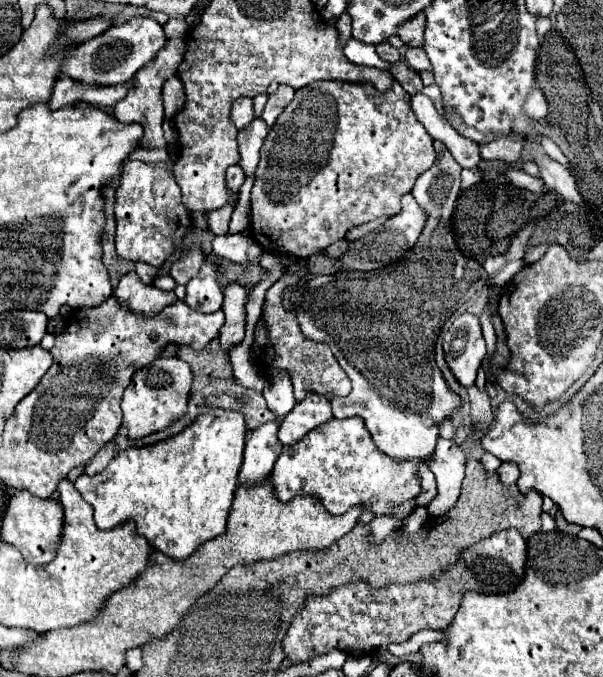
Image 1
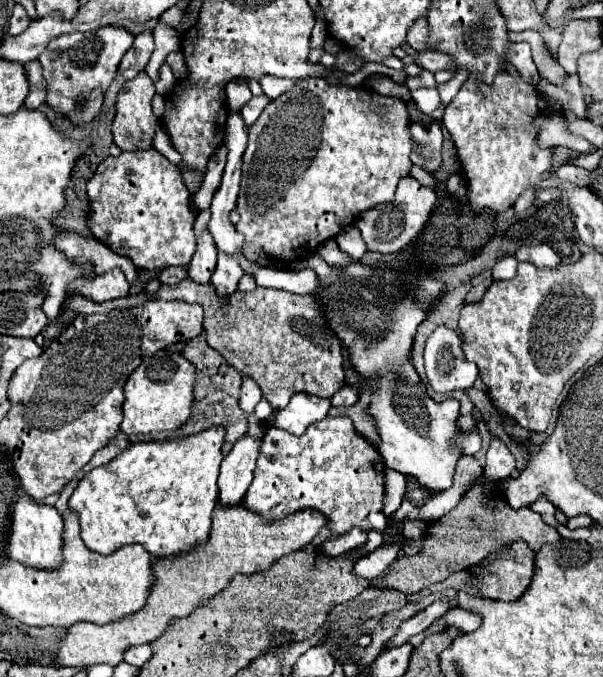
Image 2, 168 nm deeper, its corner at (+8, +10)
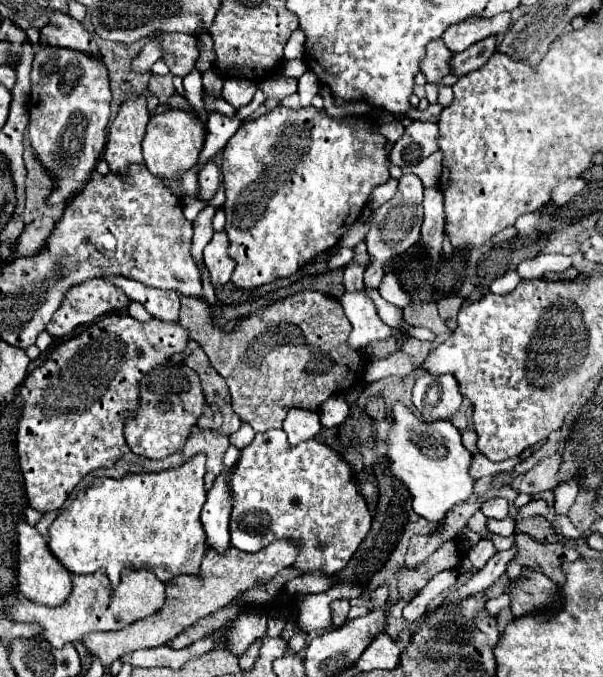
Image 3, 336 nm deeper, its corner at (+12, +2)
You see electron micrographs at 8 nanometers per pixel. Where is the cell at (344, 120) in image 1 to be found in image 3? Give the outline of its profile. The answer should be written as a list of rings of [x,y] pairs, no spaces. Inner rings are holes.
[[[276,106],[274,110],[266,112],[264,116],[258,116],[254,120],[244,122],[238,132],[228,140],[226,148],[224,148],[224,160],[222,160],[222,176],[224,176],[224,184],[226,184],[226,234],[230,238],[230,246],[228,246],[228,256],[236,262],[236,270],[232,274],[232,282],[234,286],[242,288],[242,290],[250,290],[250,288],[258,288],[264,284],[270,284],[276,278],[284,278],[284,276],[292,276],[296,270],[300,270],[304,264],[308,264],[314,256],[334,248],[338,244],[338,240],[342,238],[342,234],[360,218],[364,206],[370,200],[370,194],[376,186],[382,186],[390,180],[390,152],[386,148],[388,140],[376,132],[372,120],[364,118],[364,116],[344,116],[344,118],[332,118],[326,114],[326,110],[318,110],[314,106],[306,106],[306,108],[286,108],[286,106]]]

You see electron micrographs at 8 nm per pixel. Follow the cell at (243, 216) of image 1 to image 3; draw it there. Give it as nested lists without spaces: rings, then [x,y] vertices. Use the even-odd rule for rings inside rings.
[[[214,232],[210,244],[204,248],[204,262],[210,272],[210,282],[214,286],[214,292],[220,292],[226,282],[230,282],[234,272],[234,262],[226,252],[228,248],[228,236],[226,232]]]

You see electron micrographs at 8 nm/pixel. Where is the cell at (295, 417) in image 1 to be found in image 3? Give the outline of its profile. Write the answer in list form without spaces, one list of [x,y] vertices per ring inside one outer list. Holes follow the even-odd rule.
[[[292,408],[288,410],[288,416],[284,420],[284,432],[288,434],[288,442],[292,446],[314,438],[320,432],[320,416],[316,410],[304,410],[304,408]]]

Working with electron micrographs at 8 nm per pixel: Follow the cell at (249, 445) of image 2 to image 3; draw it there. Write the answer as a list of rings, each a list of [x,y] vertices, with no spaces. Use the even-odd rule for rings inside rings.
[[[224,470],[214,482],[214,486],[208,492],[208,500],[202,508],[202,526],[206,532],[206,542],[210,548],[224,552],[230,546],[230,534],[228,534],[228,522],[234,502],[234,492],[228,486],[232,470]]]

